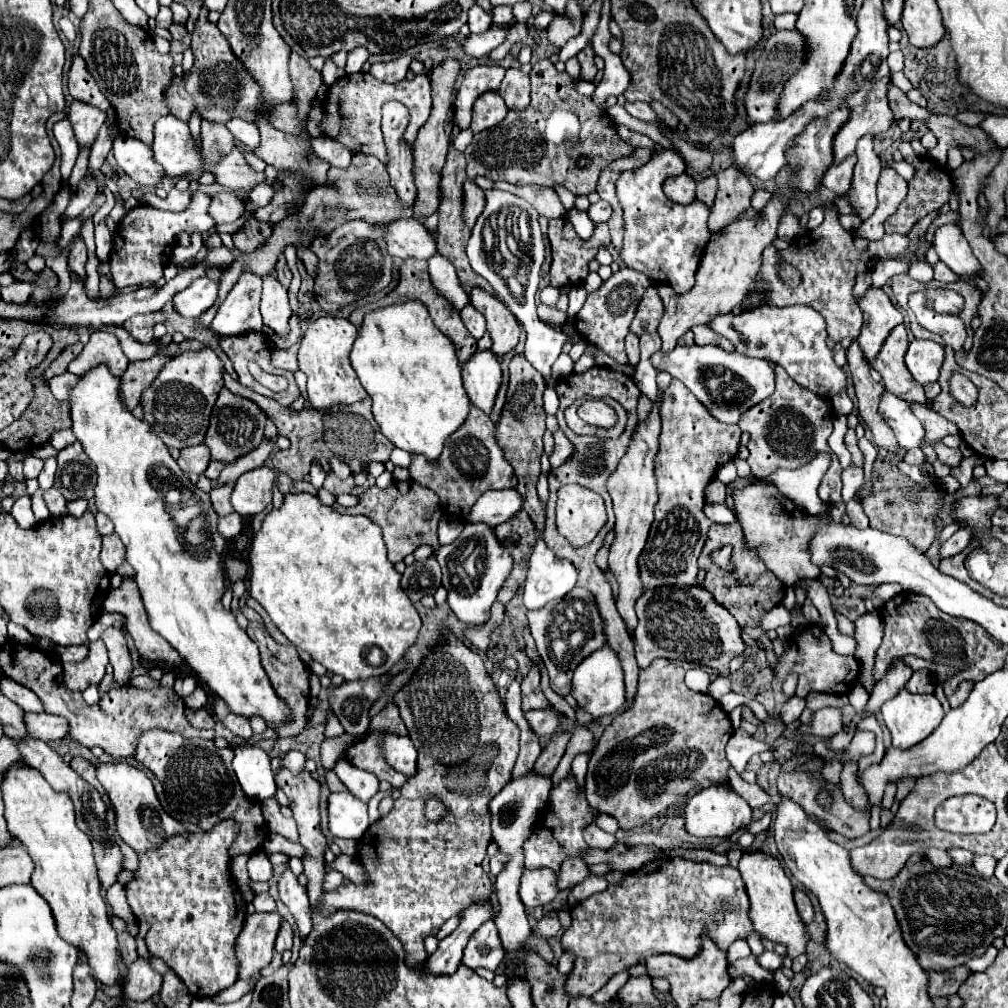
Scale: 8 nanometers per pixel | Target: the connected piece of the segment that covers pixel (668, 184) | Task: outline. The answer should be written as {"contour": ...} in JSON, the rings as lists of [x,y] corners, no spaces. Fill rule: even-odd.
{"contour":[[[683,173],[665,181],[665,195],[681,205],[689,205],[695,201],[695,181]]]}

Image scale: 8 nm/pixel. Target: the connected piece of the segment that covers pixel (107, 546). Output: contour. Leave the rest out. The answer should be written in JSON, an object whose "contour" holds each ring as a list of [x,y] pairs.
{"contour":[[[107,535],[103,537],[103,547],[101,547],[101,563],[109,573],[113,573],[125,559],[125,547],[117,535]]]}

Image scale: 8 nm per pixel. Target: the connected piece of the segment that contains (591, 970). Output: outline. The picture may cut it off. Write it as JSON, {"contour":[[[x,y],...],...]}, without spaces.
{"contour":[[[679,857],[655,859],[643,865],[639,871],[627,873],[619,883],[609,885],[603,893],[591,895],[589,899],[577,903],[571,909],[573,925],[563,933],[563,949],[577,955],[575,969],[569,973],[567,993],[589,997],[597,993],[615,973],[625,971],[631,965],[643,963],[651,955],[669,953],[683,959],[697,957],[701,947],[701,937],[707,933],[723,951],[737,941],[745,939],[753,925],[749,923],[749,897],[745,895],[745,885],[735,867],[717,867],[711,863],[693,863]]]}

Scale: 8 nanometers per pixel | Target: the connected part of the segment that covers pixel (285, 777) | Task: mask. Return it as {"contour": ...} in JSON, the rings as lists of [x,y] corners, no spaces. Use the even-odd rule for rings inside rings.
{"contour":[[[281,767],[279,773],[275,775],[275,783],[279,789],[283,789],[283,793],[289,797],[291,801],[291,809],[295,813],[295,821],[297,821],[297,827],[299,827],[299,843],[307,849],[307,857],[303,859],[303,865],[305,865],[305,875],[309,877],[309,883],[307,883],[307,891],[309,891],[309,899],[311,899],[311,905],[317,903],[317,899],[323,895],[323,889],[321,889],[321,883],[323,883],[323,875],[325,875],[325,861],[323,861],[323,851],[327,849],[327,839],[325,835],[321,833],[319,829],[319,783],[311,777],[309,771],[303,771],[303,773],[291,773],[289,769]]]}

